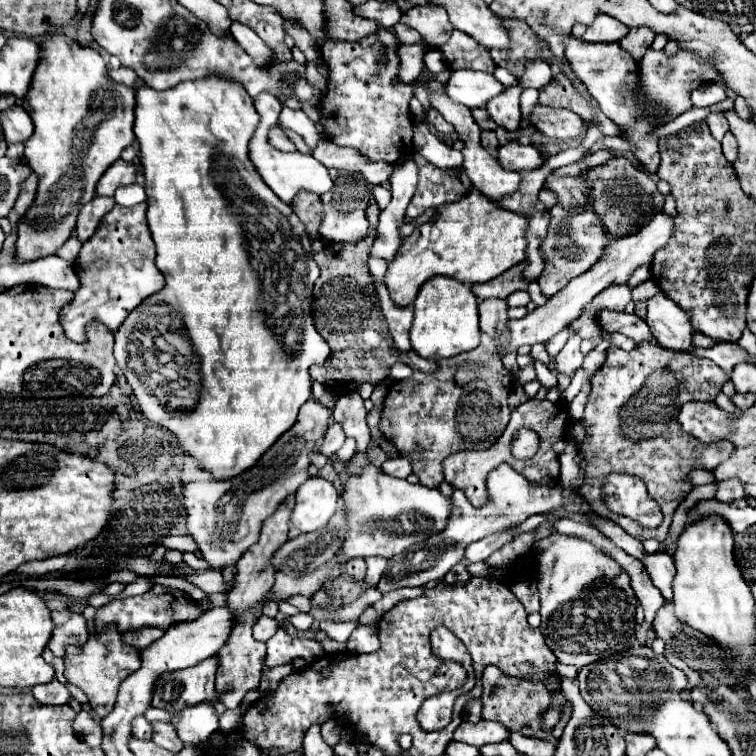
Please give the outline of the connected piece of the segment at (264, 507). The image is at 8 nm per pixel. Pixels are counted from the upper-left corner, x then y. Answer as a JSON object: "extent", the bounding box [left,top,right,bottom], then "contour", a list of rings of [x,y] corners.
{"extent":[184,400,332,570],"contour":[[[308,400],[298,414],[296,424],[260,458],[260,462],[228,482],[184,482],[184,506],[186,506],[186,530],[196,540],[202,558],[208,562],[208,570],[234,568],[238,558],[258,542],[262,524],[274,514],[280,502],[308,478],[308,452],[316,448],[316,440],[324,436],[332,412]]]}

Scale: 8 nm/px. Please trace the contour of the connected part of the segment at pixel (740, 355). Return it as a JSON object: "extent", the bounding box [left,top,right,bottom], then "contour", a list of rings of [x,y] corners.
{"extent":[692,342,750,374],"contour":[[[720,342],[710,348],[696,348],[696,350],[692,350],[692,354],[700,356],[700,358],[714,360],[726,374],[730,374],[736,364],[750,360],[746,350],[742,350],[738,344],[728,344],[728,342]]]}

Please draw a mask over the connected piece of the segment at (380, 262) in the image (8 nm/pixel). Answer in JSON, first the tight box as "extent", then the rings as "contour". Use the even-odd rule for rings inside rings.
{"extent":[368,256,388,282],"contour":[[[370,256],[368,260],[368,268],[370,268],[370,274],[374,274],[378,280],[384,282],[384,272],[386,272],[386,266],[388,262],[384,258],[378,258],[378,256]]]}

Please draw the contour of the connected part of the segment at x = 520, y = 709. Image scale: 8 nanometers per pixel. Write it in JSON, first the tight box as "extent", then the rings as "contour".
{"extent":[482,666,552,736],"contour":[[[488,666],[482,676],[484,684],[484,694],[482,694],[482,718],[484,720],[494,720],[510,728],[512,732],[520,732],[522,736],[540,736],[540,714],[546,712],[552,704],[552,694],[544,688],[540,682],[532,680],[518,680],[512,676],[506,676],[502,670],[496,666]]]}

